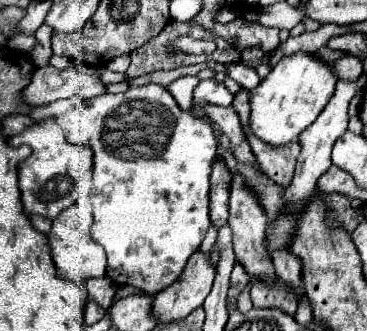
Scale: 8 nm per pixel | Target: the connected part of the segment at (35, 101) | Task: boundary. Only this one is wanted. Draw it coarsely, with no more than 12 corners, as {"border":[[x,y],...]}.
{"border":[[49,65],[21,93],[25,105],[73,95],[91,99],[105,85],[97,75]]}

